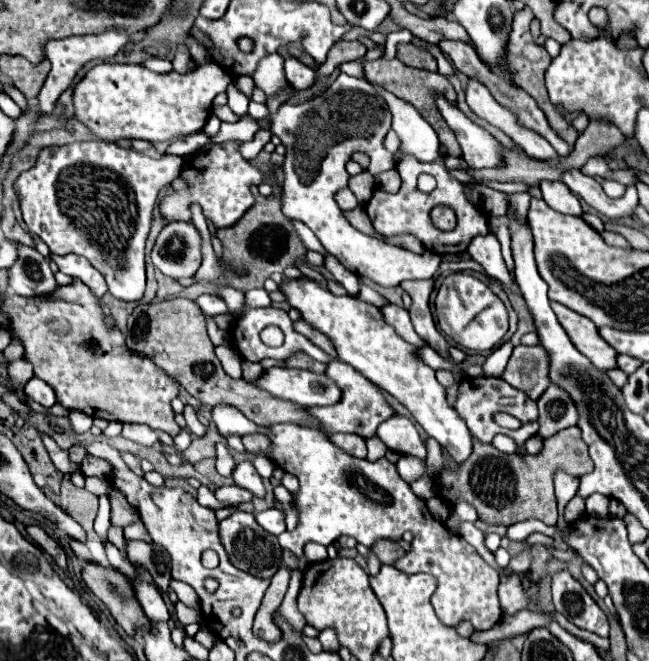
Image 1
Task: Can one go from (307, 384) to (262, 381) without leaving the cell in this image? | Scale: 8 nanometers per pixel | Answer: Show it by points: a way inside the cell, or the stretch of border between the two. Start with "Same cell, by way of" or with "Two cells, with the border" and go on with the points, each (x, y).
Same cell, by way of (296, 385)

